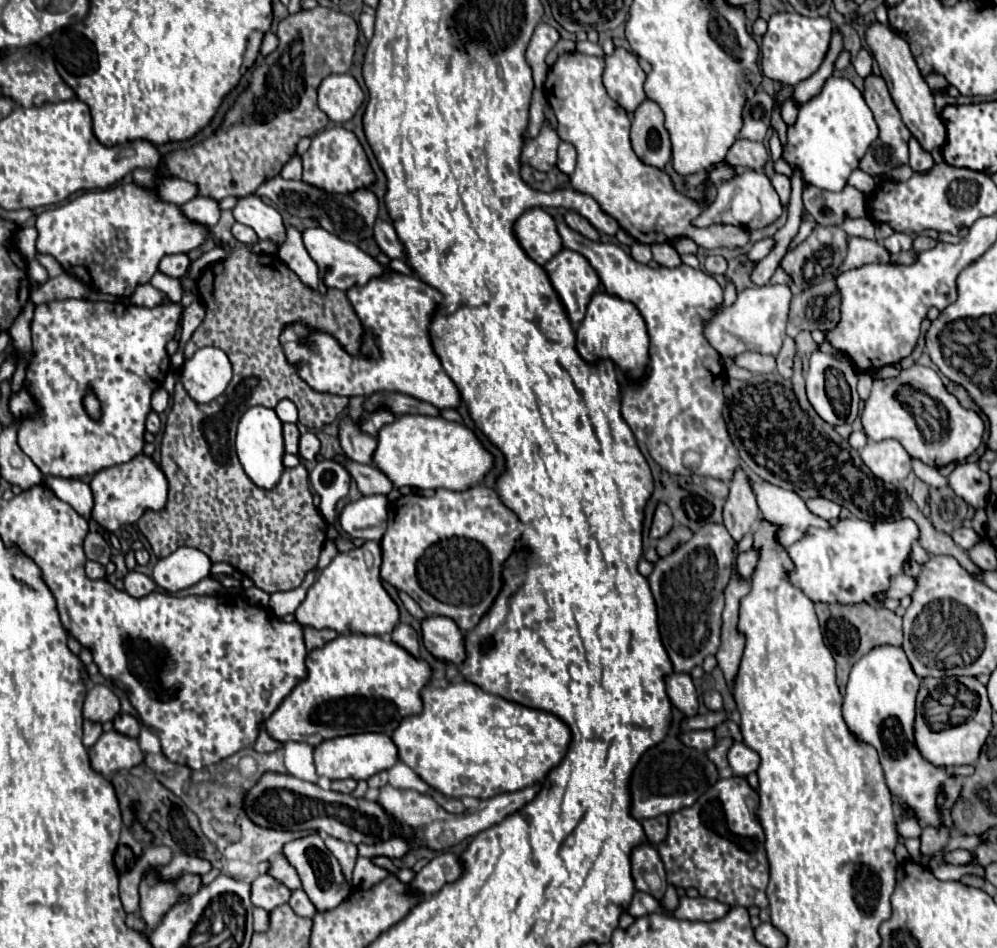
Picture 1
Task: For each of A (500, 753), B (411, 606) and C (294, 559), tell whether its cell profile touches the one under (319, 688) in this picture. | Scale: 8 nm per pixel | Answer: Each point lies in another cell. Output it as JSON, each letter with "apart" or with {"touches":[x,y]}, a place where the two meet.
{"A":{"touches":[413,713]},"B":"apart","C":"apart"}

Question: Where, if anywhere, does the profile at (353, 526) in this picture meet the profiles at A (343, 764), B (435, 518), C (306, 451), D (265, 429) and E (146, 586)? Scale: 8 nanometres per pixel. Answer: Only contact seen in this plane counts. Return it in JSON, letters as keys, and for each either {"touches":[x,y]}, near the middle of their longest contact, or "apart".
{"A":"apart","B":{"touches":[387,520]},"C":"apart","D":"apart","E":"apart"}

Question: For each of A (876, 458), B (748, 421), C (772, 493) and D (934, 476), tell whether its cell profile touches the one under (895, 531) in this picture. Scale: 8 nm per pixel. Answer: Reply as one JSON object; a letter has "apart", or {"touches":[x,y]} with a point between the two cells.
{"A":"apart","B":{"touches":[890,521]},"C":{"touches":[806,533]},"D":"apart"}

